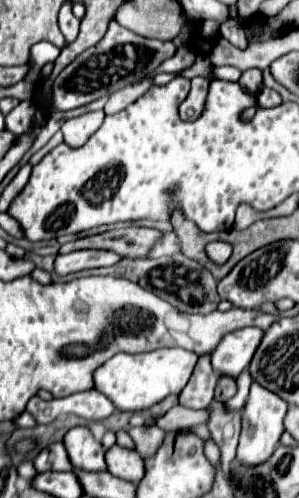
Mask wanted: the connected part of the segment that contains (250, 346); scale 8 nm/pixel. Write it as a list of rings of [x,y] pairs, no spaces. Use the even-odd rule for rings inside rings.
[[[245,327],[227,333],[211,355],[211,365],[217,375],[237,377],[251,361],[265,331],[259,327]]]

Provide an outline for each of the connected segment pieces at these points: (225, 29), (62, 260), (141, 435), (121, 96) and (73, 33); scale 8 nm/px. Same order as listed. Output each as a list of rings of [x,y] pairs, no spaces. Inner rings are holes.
[[[227,19],[221,27],[219,27],[219,33],[231,41],[235,47],[239,49],[247,49],[247,39],[245,39],[245,31],[243,31],[243,23],[235,21],[235,19]]]
[[[87,249],[87,251],[73,251],[67,255],[57,255],[55,271],[59,275],[93,269],[93,267],[109,267],[121,261],[123,257],[113,251],[101,251],[101,249]]]
[[[157,425],[151,427],[131,427],[129,435],[135,443],[135,449],[141,457],[145,455],[153,455],[153,451],[157,449],[157,445],[161,445],[161,439],[165,437],[165,431],[159,429]]]
[[[151,79],[141,81],[141,83],[137,83],[137,85],[129,85],[129,87],[117,91],[117,93],[113,93],[113,95],[109,97],[107,105],[105,105],[105,113],[107,113],[107,115],[119,113],[119,111],[125,109],[127,105],[131,105],[137,97],[141,97],[149,87],[151,87]]]
[[[71,1],[63,3],[59,11],[59,28],[65,37],[66,43],[73,42],[79,33],[79,19],[71,13]]]

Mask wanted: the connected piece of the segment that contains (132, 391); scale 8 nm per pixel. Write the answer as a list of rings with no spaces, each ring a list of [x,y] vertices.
[[[181,347],[155,349],[137,355],[119,353],[95,371],[95,389],[107,395],[119,411],[145,411],[169,395],[179,395],[187,385],[195,363],[197,355]]]

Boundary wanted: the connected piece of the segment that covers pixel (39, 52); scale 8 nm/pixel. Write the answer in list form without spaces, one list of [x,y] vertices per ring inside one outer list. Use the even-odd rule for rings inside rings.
[[[49,41],[37,43],[37,45],[31,49],[31,59],[29,59],[29,63],[31,63],[31,73],[29,73],[25,79],[35,81],[35,79],[39,77],[39,73],[41,73],[41,67],[43,67],[45,63],[49,63],[49,61],[55,61],[55,59],[59,57],[59,53],[61,53],[61,49],[55,47],[53,43],[49,43]]]

